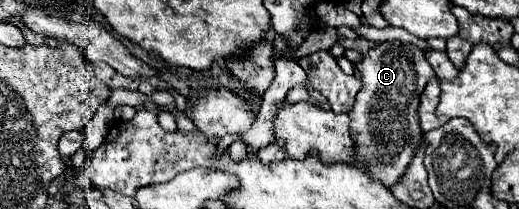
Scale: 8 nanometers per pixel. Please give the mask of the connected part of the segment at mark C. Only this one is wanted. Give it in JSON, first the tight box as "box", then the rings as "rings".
{"box":[349,43,433,187],"rings":[[[379,43],[363,55],[361,63],[355,65],[355,75],[363,81],[363,91],[359,91],[355,107],[349,115],[355,131],[359,131],[359,155],[367,159],[367,163],[359,167],[369,171],[375,181],[391,187],[399,181],[417,149],[421,137],[417,115],[419,95],[433,77],[433,71],[417,47]]]}

